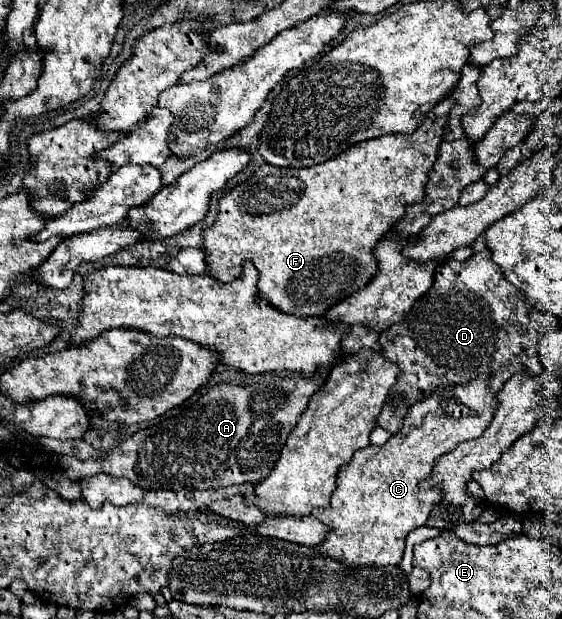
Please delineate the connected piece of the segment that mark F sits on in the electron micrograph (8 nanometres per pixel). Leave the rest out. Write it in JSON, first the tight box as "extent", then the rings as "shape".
{"extent":[204,99,452,319],"shape":[[[452,99],[440,101],[432,113],[436,119],[426,119],[410,135],[384,135],[352,145],[342,155],[306,169],[278,169],[262,165],[256,169],[248,183],[236,185],[218,201],[218,215],[212,227],[204,235],[206,273],[218,281],[236,279],[242,271],[242,263],[250,259],[260,271],[258,293],[274,309],[296,315],[300,319],[322,317],[332,305],[340,303],[348,295],[362,289],[370,277],[378,271],[374,259],[374,247],[396,221],[404,217],[408,203],[422,199],[424,181],[438,157],[438,145],[448,131],[446,119],[452,107]]]}

